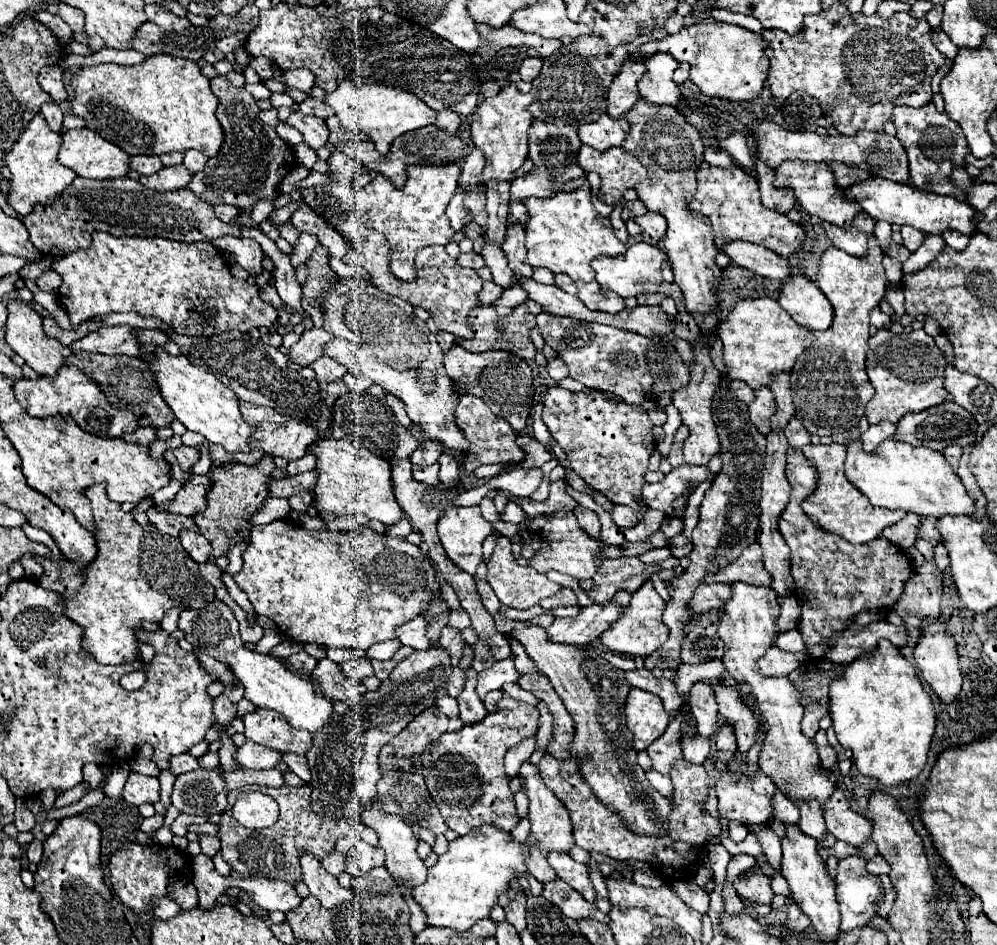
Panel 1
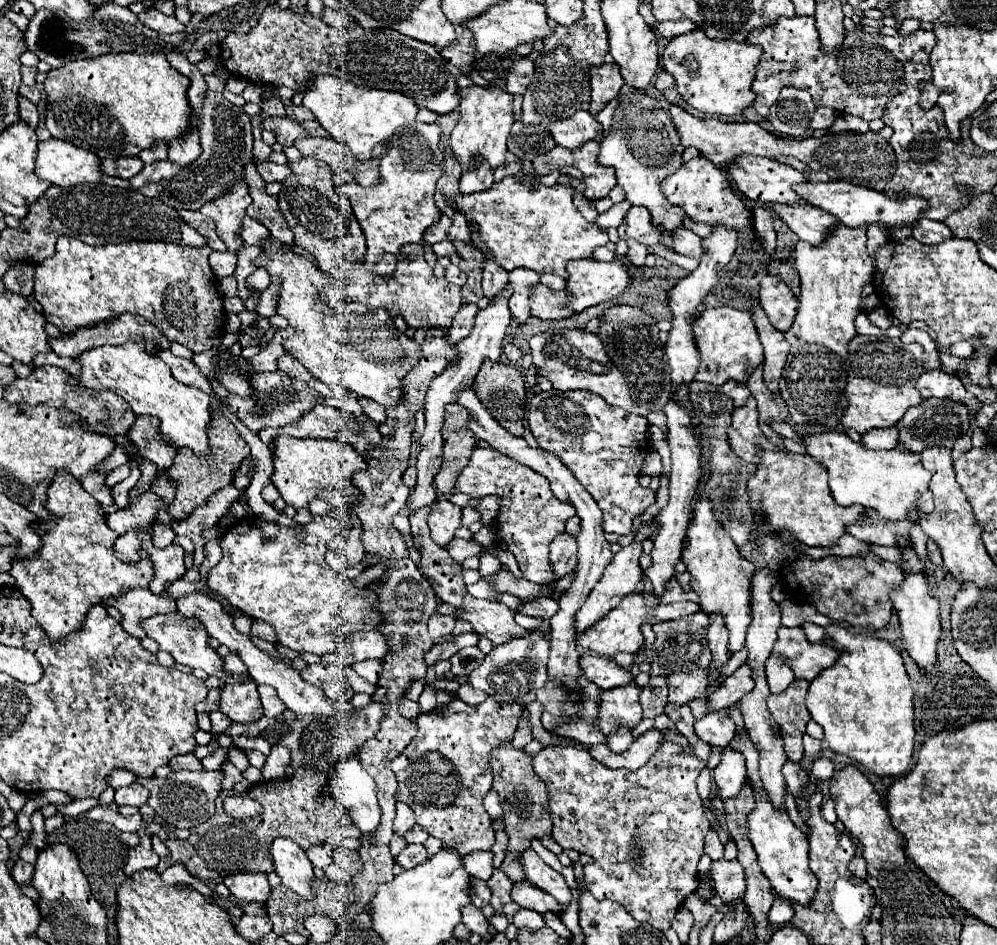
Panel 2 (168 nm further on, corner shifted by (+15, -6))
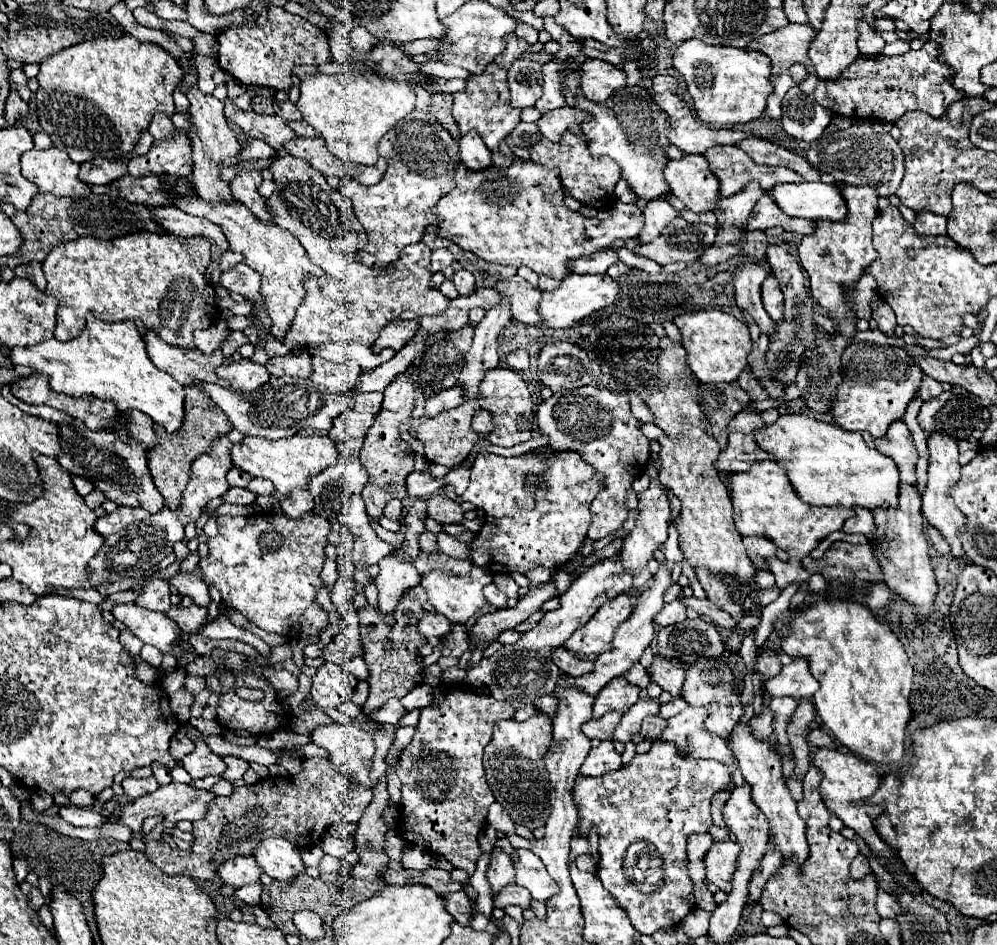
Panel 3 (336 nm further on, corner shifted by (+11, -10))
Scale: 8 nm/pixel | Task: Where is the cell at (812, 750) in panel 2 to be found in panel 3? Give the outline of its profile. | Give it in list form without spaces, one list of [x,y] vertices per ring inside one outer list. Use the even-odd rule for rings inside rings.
[[[817,728],[817,730],[809,732],[809,734],[807,734],[807,742],[809,742],[811,746],[815,746],[815,748],[819,748],[819,746],[825,746],[825,748],[837,748],[835,740],[833,740],[823,728]]]

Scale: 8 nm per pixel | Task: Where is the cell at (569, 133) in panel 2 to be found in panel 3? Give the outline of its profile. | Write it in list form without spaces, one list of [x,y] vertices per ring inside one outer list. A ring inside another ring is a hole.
[[[563,106],[557,110],[545,112],[537,120],[537,126],[545,138],[549,138],[551,142],[557,142],[557,138],[561,138],[561,134],[569,128],[569,124],[581,124],[581,122],[585,122],[585,118],[589,118],[589,114],[585,110]]]

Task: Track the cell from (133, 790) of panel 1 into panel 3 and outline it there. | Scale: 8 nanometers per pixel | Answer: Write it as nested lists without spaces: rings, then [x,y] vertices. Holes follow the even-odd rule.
[[[149,776],[149,778],[125,778],[121,782],[121,786],[123,786],[123,792],[125,792],[125,796],[129,800],[137,800],[137,798],[141,798],[145,794],[151,794],[153,790],[159,788],[155,776]]]

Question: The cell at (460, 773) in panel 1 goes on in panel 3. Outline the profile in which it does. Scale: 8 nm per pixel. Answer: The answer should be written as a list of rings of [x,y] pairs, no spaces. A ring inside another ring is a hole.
[[[455,688],[451,690],[441,704],[433,704],[427,708],[421,708],[419,724],[413,734],[413,740],[405,746],[399,762],[397,762],[397,776],[401,780],[401,836],[409,844],[417,844],[431,854],[445,856],[455,868],[461,868],[467,872],[467,876],[473,876],[477,858],[481,856],[477,836],[485,826],[487,810],[495,802],[491,788],[485,780],[483,770],[483,748],[491,740],[491,732],[495,726],[495,720],[507,720],[513,718],[515,710],[509,710],[503,702],[495,700],[489,694],[477,694],[471,690]]]

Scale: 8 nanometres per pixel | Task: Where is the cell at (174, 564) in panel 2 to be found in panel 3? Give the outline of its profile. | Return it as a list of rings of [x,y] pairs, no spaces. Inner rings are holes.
[[[161,578],[151,580],[143,592],[137,596],[135,604],[147,608],[147,610],[155,610],[155,612],[167,612],[171,608],[171,592],[169,592],[169,584]]]

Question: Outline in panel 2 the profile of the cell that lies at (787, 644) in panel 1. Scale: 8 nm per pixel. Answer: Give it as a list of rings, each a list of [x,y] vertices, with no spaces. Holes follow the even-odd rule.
[[[771,652],[771,656],[767,658],[765,672],[767,672],[767,682],[769,682],[771,692],[781,692],[795,680],[795,674],[793,674],[791,666],[787,666],[785,660],[787,658],[777,652]]]

